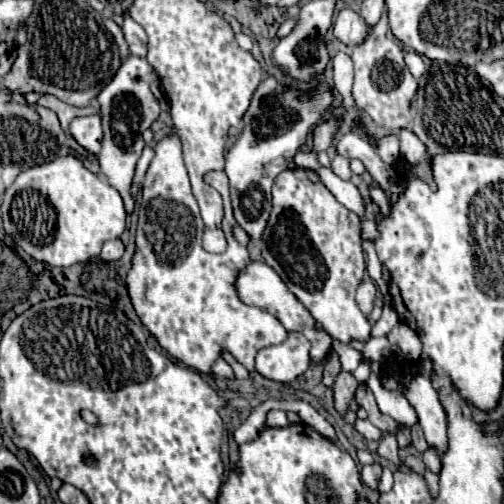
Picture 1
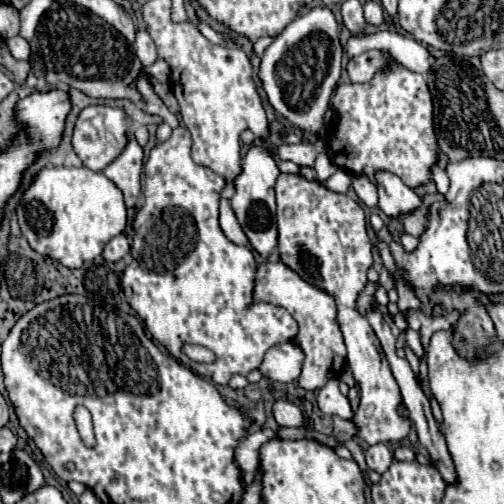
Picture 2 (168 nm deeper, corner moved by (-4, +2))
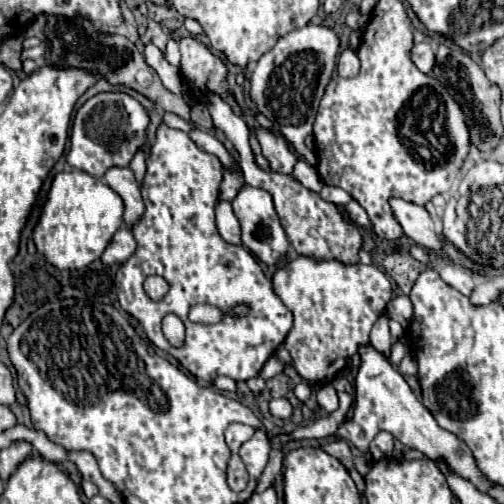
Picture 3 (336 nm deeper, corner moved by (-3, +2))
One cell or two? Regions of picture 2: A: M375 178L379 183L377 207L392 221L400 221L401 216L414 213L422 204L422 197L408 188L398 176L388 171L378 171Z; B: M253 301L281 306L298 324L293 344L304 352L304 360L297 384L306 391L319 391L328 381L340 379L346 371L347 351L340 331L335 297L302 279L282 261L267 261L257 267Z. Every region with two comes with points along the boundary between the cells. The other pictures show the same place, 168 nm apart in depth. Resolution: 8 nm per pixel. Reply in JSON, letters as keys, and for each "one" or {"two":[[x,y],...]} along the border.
{"A":"one","B":"one"}

